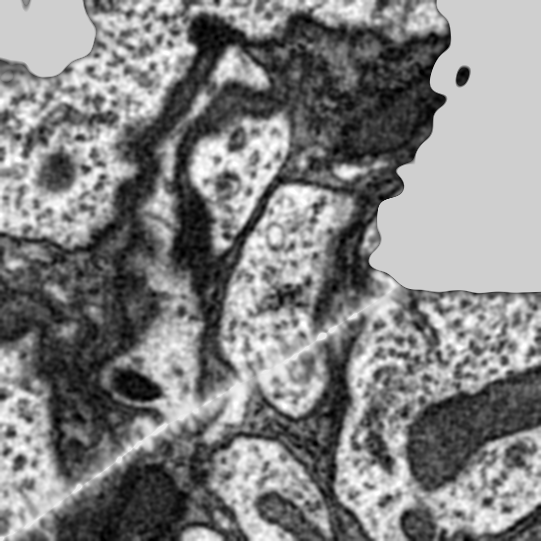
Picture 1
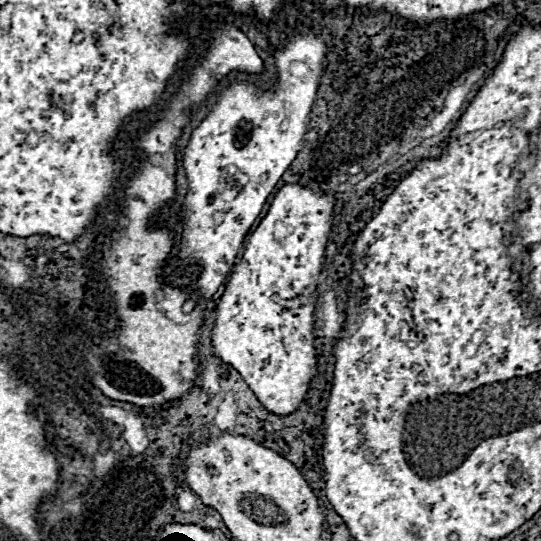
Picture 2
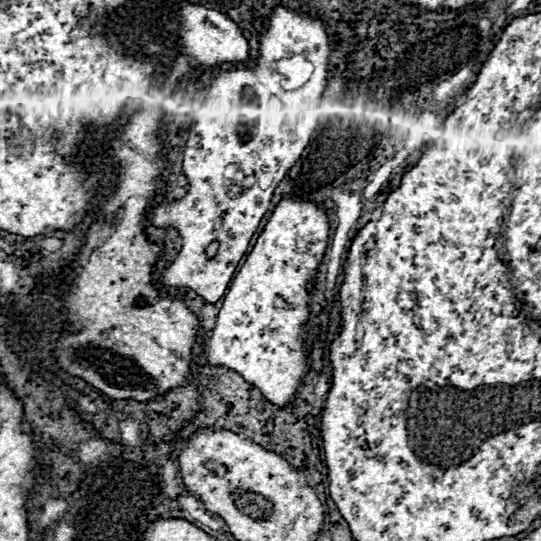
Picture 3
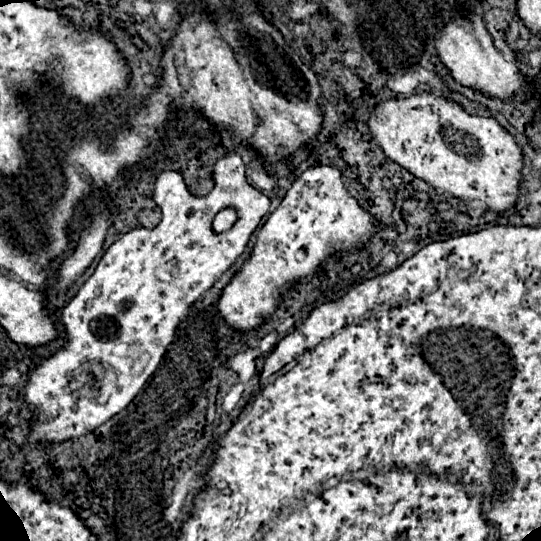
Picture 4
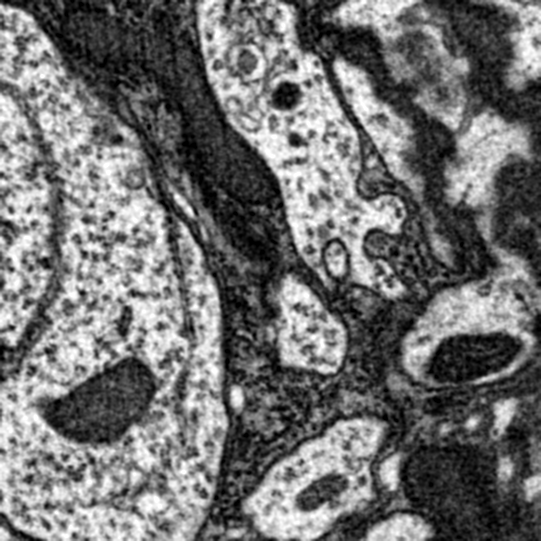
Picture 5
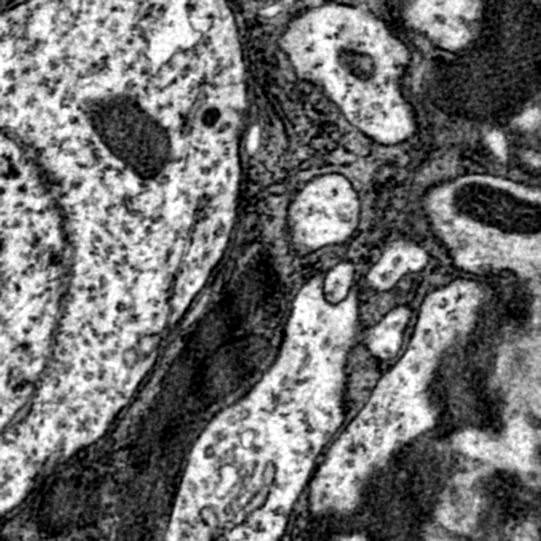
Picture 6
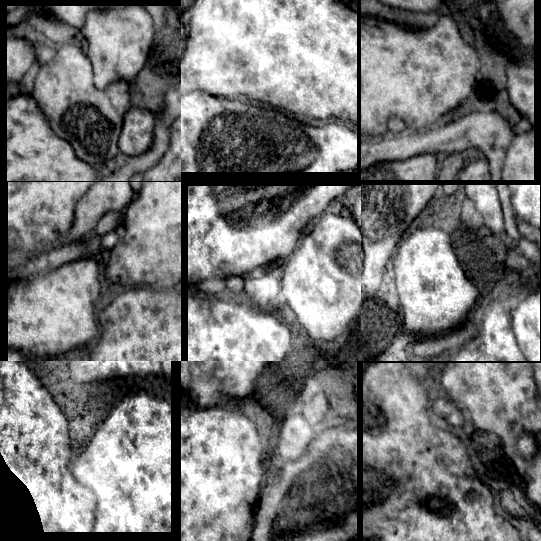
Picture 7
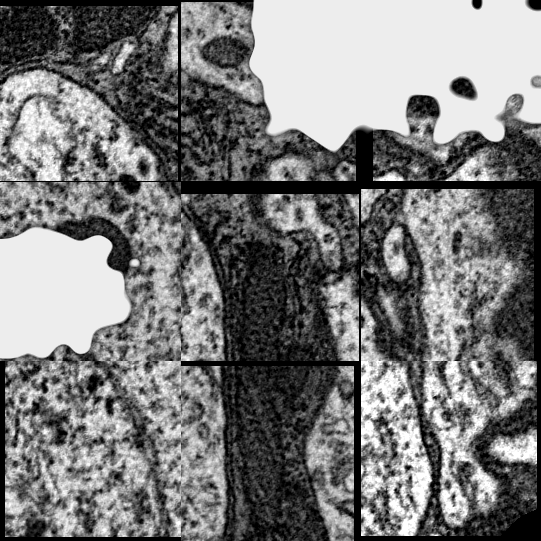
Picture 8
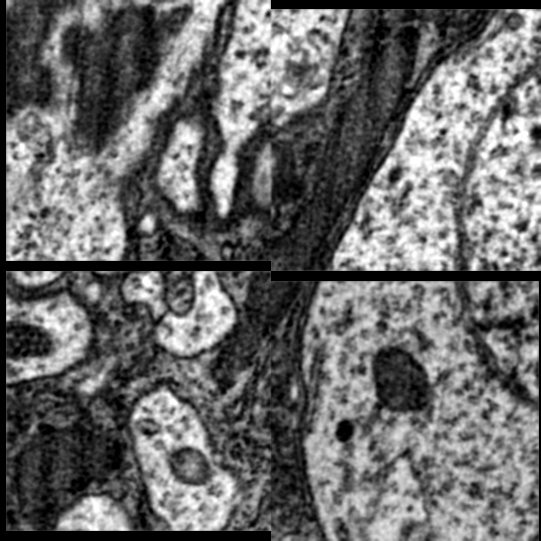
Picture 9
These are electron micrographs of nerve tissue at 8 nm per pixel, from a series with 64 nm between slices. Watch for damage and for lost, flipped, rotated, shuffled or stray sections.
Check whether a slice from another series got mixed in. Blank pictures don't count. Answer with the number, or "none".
7

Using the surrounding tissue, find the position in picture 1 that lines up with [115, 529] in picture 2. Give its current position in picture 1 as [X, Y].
[121, 526]

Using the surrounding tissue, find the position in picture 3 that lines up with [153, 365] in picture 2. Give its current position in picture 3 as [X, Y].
[158, 366]

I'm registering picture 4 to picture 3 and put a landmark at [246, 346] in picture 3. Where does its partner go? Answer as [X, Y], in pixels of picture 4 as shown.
[325, 213]

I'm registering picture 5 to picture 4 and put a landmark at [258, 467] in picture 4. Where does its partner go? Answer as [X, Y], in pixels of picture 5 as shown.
[96, 178]

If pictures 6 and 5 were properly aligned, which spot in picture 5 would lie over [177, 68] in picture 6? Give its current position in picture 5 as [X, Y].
[157, 463]

